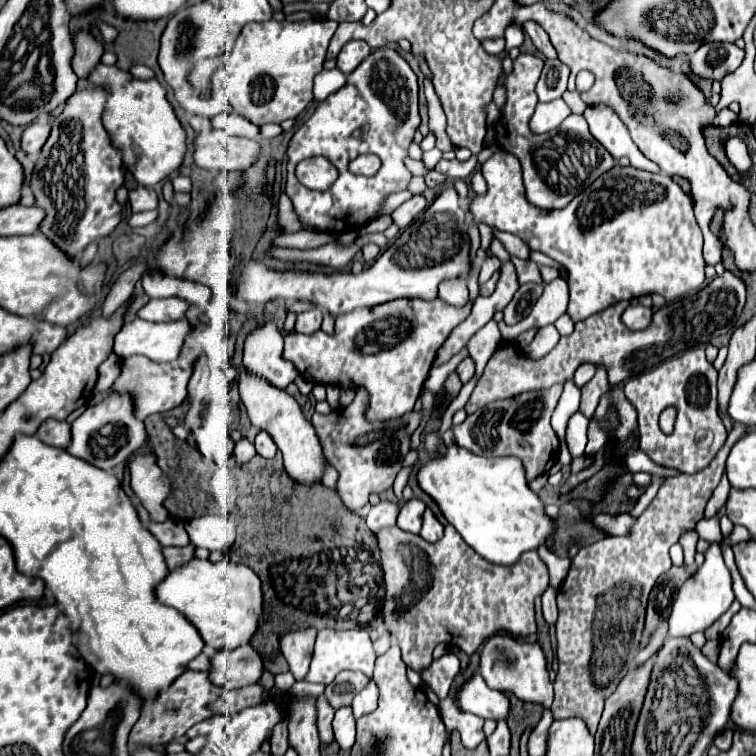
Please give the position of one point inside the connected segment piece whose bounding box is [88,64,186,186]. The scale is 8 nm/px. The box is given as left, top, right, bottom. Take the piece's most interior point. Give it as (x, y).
(142, 123)

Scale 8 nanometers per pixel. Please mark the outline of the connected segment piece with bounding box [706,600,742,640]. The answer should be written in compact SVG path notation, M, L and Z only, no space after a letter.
M734 600L734 604L732 604L732 606L730 606L730 608L728 608L728 610L726 610L726 612L724 612L716 622L714 622L708 630L706 630L706 638L708 638L708 640L716 640L716 638L724 632L724 628L730 624L730 618L732 618L740 608L742 608L740 602Z

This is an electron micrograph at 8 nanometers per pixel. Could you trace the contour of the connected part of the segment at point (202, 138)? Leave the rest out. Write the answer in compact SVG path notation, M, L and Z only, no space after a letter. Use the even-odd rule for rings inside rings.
M202 130L194 138L194 164L206 170L240 172L248 168L260 152L256 140L228 136L224 130Z

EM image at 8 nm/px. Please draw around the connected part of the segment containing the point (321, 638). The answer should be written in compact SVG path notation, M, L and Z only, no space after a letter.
M364 628L350 630L318 630L316 636L316 646L314 646L314 654L312 654L312 662L306 674L306 682L320 682L320 684L330 684L338 672L342 670L360 670L366 676L372 676L374 670L374 648L372 648L372 640L370 634Z

